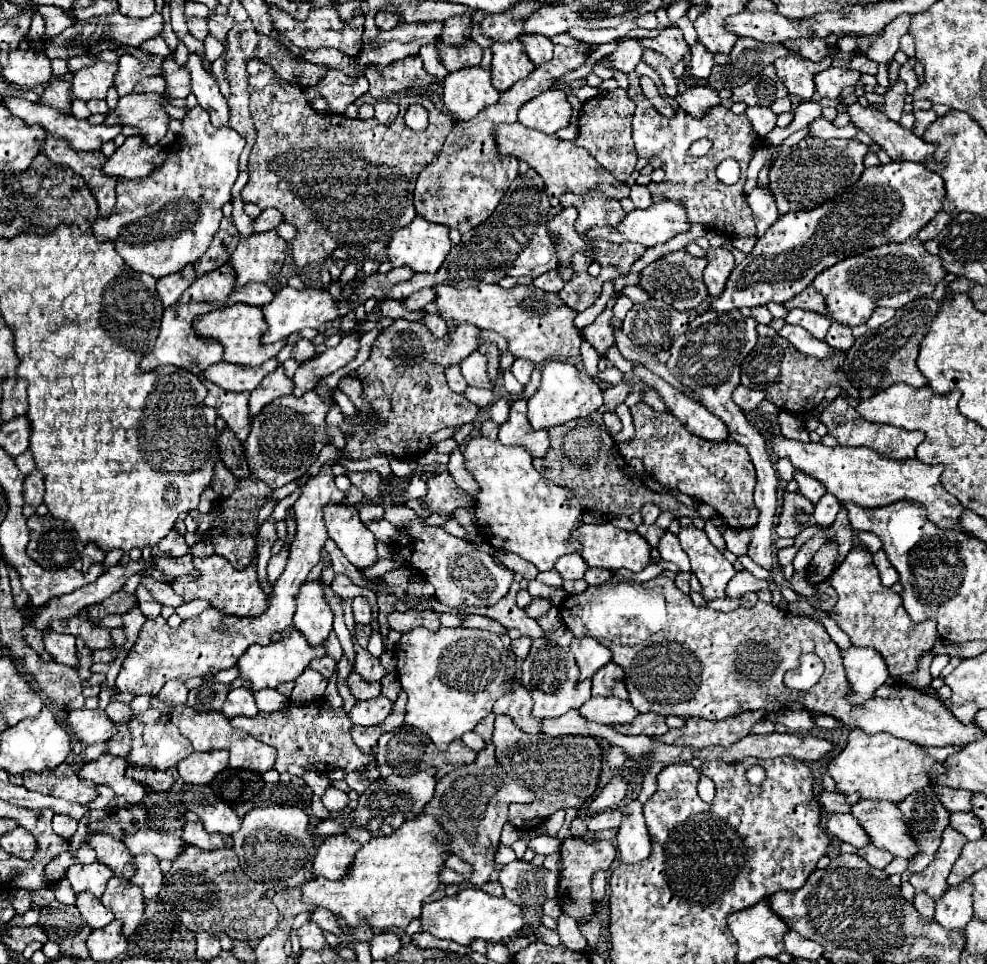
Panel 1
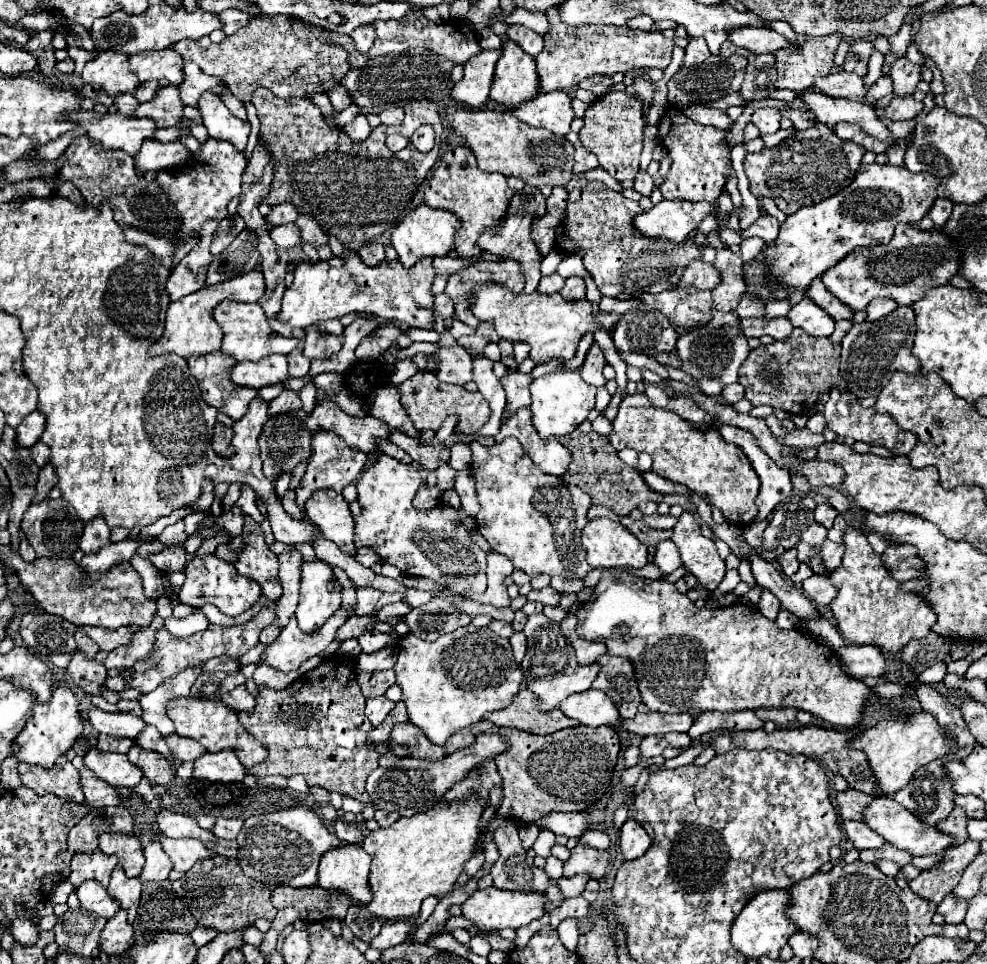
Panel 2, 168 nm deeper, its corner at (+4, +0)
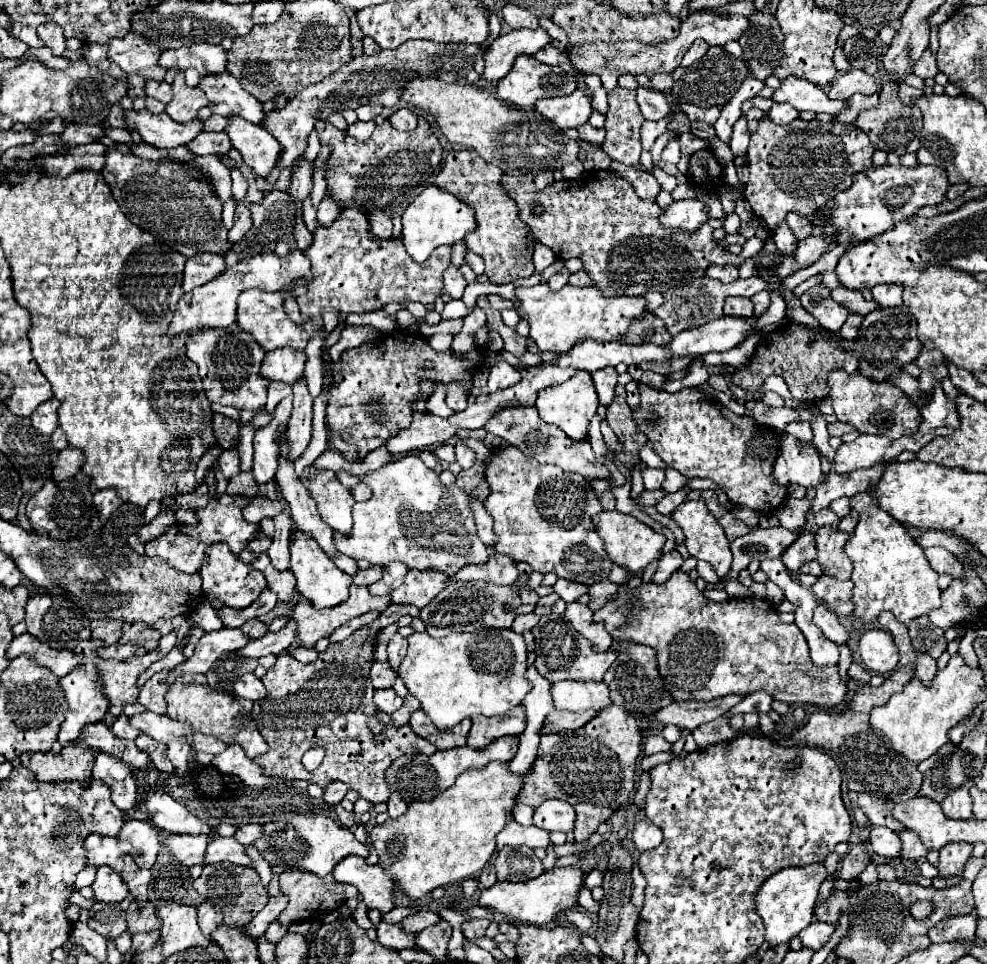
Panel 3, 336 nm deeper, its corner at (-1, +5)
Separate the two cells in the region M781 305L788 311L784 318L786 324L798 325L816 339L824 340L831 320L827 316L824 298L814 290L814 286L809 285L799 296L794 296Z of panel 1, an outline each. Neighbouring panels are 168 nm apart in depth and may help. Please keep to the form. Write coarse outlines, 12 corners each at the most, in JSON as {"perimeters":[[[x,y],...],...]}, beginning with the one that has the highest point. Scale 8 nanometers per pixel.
{"perimeters":[[[812,285],[785,301],[792,309],[827,315],[824,298]],[[792,309],[786,324],[806,329],[824,340],[831,324],[829,316]]]}

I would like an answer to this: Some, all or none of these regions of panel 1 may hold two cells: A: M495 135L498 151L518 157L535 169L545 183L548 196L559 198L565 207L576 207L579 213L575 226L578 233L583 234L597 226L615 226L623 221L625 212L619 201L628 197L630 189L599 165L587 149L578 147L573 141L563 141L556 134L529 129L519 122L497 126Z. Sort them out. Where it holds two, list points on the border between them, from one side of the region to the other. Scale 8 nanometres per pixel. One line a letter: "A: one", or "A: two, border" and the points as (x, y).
A: two, border (559, 198), (567, 192), (578, 195), (592, 193), (615, 198), (618, 202)

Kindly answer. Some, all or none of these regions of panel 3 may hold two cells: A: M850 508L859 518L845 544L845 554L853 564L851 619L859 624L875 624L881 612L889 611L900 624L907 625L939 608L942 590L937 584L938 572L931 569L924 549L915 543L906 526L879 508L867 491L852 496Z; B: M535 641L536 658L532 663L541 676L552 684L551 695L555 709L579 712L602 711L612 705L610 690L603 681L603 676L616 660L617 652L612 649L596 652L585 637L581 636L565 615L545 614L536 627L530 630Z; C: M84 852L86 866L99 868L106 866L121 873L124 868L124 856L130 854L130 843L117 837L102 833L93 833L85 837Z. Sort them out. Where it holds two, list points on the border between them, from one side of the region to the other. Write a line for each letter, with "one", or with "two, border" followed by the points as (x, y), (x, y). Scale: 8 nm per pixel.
A: one
B: two, border (601, 681), (566, 679), (552, 684)
C: one

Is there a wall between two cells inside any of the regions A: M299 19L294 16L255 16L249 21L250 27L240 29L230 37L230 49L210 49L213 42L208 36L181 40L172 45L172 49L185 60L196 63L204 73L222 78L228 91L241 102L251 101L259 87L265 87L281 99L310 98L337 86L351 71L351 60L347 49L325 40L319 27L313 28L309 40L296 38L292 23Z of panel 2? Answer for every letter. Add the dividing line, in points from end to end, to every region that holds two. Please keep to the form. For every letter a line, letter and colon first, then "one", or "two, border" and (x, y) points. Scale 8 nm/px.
A: one

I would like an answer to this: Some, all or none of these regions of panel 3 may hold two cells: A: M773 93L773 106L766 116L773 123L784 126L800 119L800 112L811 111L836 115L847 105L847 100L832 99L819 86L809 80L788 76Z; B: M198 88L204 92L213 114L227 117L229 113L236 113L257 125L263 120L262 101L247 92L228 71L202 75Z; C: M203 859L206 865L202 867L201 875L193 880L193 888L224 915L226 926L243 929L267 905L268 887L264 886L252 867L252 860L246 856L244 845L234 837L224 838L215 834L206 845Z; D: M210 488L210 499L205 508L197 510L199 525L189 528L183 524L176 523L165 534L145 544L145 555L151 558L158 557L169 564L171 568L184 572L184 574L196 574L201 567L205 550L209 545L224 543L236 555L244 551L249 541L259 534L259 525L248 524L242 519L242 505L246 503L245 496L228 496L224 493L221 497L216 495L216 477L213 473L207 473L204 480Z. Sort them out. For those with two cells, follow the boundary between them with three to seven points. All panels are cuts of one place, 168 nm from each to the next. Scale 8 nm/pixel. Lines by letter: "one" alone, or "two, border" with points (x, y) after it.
A: two, border (774, 101), (790, 103), (799, 112)
B: one
C: two, border (206, 863), (229, 861), (251, 867)
D: one

